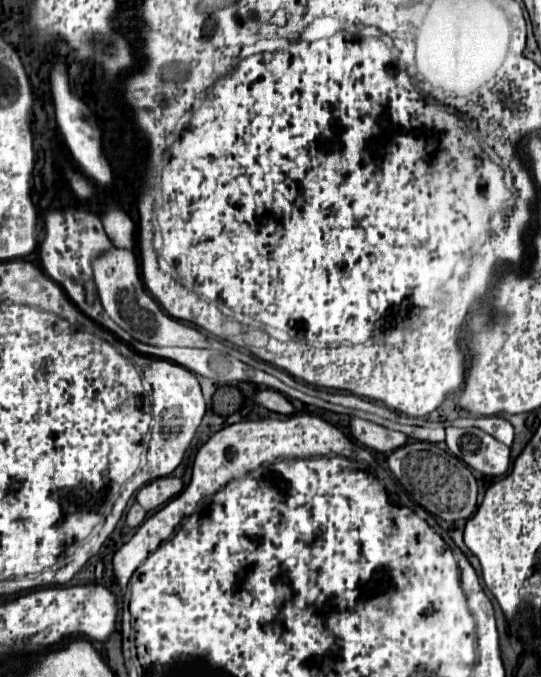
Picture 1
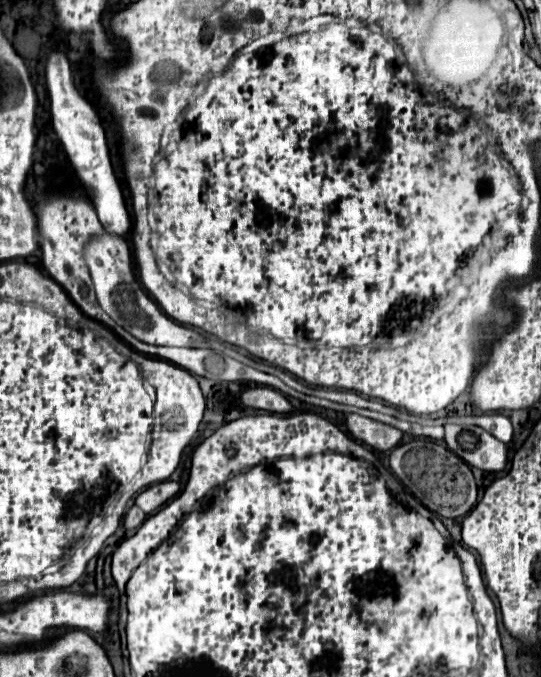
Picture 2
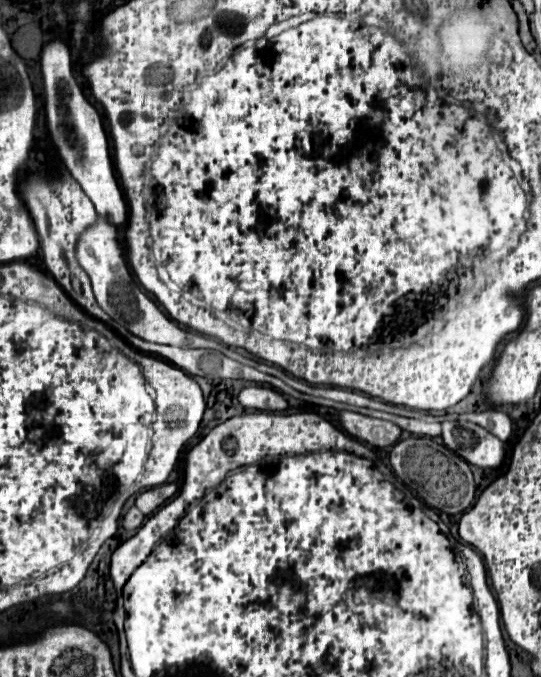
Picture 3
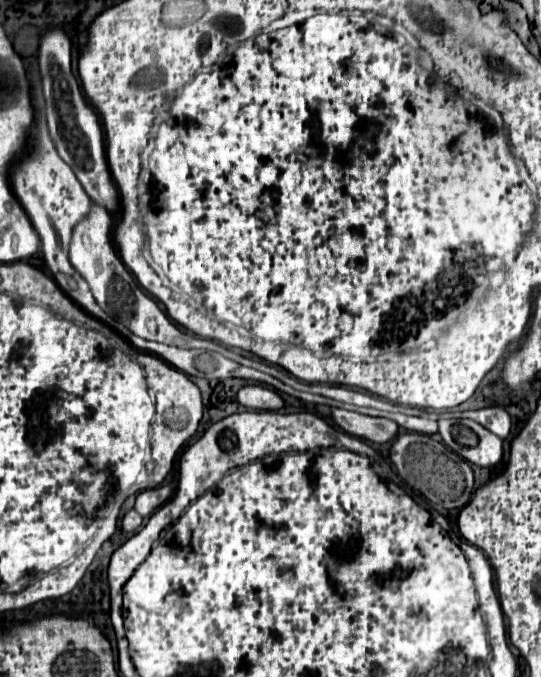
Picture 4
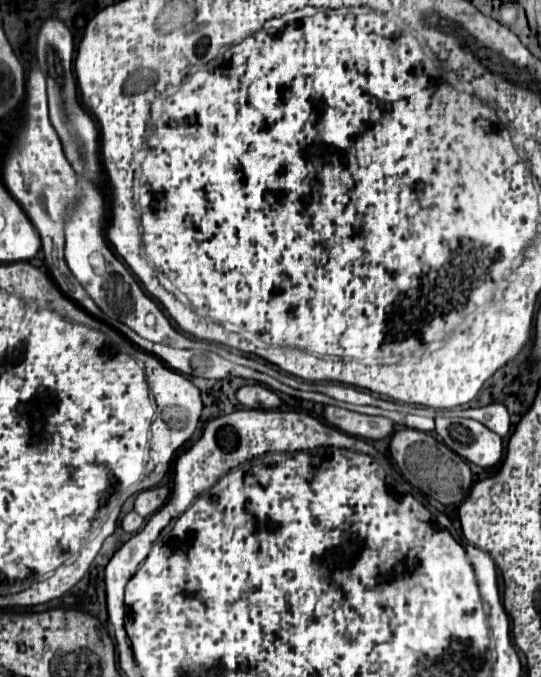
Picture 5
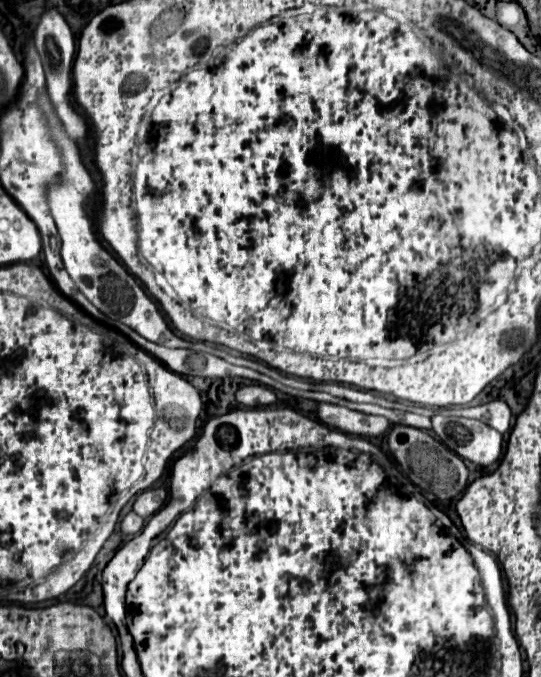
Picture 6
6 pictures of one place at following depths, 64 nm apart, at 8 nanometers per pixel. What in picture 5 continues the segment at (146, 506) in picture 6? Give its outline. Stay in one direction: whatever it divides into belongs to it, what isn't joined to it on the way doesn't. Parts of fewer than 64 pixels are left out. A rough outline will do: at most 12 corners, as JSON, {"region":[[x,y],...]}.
{"region":[[168,488],[144,490],[134,502],[140,516],[154,514],[164,506]]}

